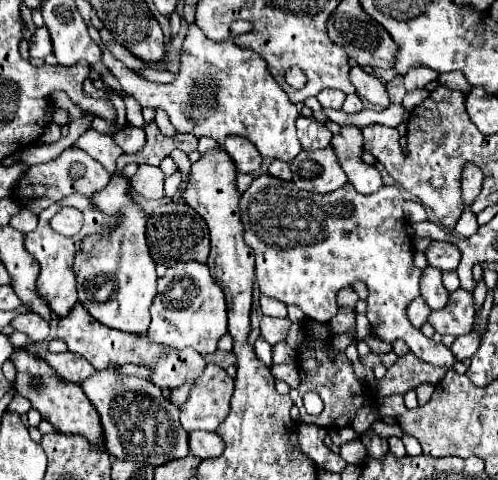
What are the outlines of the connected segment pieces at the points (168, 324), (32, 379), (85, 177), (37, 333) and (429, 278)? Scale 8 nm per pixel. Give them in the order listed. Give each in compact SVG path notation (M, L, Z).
M179 262L171 268L167 268L165 276L159 278L159 292L151 304L151 326L149 326L149 340L163 344L171 350L183 350L193 348L201 356L213 354L217 350L219 338L227 332L227 302L223 300L223 290L213 280L207 264L199 262Z
M15 350L11 360L17 366L17 380L15 380L17 394L25 396L31 402L31 408L35 408L43 420L51 422L57 428L57 432L61 432L61 434L83 436L85 440L89 440L91 446L105 450L103 426L101 426L99 414L95 412L95 406L87 400L87 396L83 396L83 390L79 384L71 384L71 382L55 376L55 372L51 372L51 368L47 368L45 360L35 358L27 350Z
M71 146L55 160L51 160L47 164L31 166L31 170L25 174L23 182L17 186L17 198L21 204L31 208L35 214L39 214L41 210L49 208L51 204L59 202L61 198L65 198L69 194L91 196L91 194L103 190L109 184L109 180L111 180L111 174L97 160L93 160L91 156L81 152L81 148Z
M19 314L15 320L11 320L11 326L19 332L25 332L31 342L41 342L49 336L49 324L39 314Z
M427 266L423 270L423 278L421 278L421 296L425 298L425 302L429 304L431 310L441 310L447 300L449 300L449 292L445 290L443 282L441 282L441 272Z

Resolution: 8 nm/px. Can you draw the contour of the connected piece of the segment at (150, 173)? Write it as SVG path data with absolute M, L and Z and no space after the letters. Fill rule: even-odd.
M141 164L139 170L135 172L135 176L131 178L131 188L149 200L161 200L165 196L163 192L163 172L157 166L149 166L149 164Z

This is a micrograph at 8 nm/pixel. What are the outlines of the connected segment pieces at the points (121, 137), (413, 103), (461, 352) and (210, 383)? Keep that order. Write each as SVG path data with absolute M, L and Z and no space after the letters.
M127 124L121 132L117 132L113 136L113 140L123 148L125 154L135 154L139 148L143 148L145 136L143 136L143 130L141 128L135 128L135 126Z
M415 88L415 90L411 90L411 92L405 94L405 98L403 98L403 106L411 112L411 110L417 108L427 96L429 96L429 90L427 90L427 88Z
M475 332L471 334L463 334L455 338L453 346L451 346L451 352L457 360L467 360L467 358L473 358L473 354L477 352L479 348L479 342L481 342L481 336L477 336Z
M207 364L203 374L193 380L193 382L185 382L177 388L173 388L167 396L167 400L179 408L179 422L181 428L185 432L193 432L193 430L207 430L207 432L215 432L217 426L227 418L229 414L229 400L233 396L233 378L217 364Z

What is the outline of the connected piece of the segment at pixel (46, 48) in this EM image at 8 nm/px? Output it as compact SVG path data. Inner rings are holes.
M37 28L33 32L33 38L31 38L31 56L33 58L45 58L51 54L51 38L49 38L49 32L47 28Z

